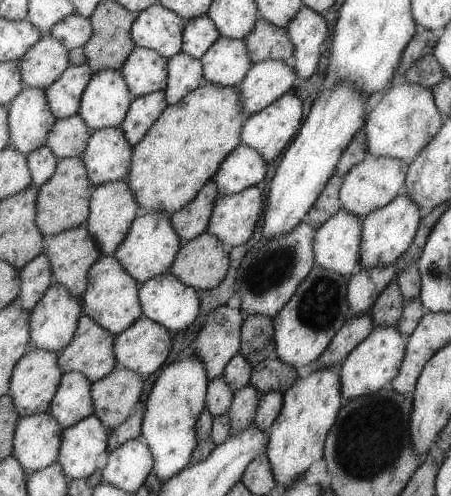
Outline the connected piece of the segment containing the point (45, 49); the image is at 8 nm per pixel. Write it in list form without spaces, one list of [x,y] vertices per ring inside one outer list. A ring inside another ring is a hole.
[[[44,34],[19,63],[26,86],[41,88],[50,87],[72,65],[69,48],[50,34]]]

